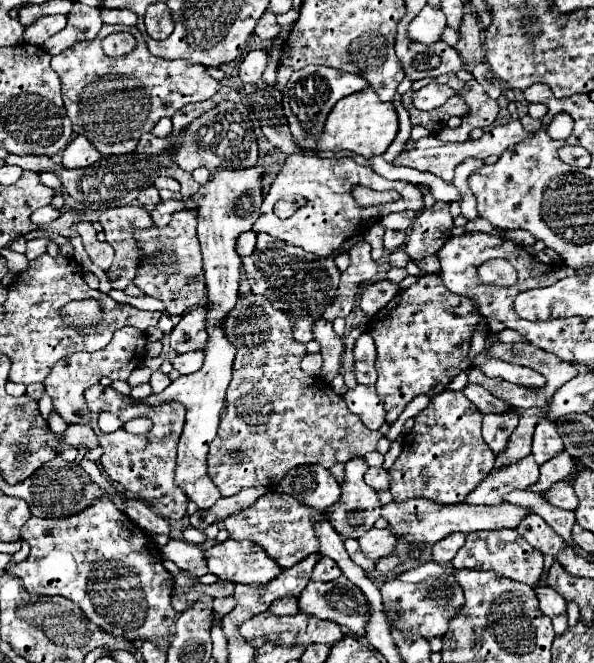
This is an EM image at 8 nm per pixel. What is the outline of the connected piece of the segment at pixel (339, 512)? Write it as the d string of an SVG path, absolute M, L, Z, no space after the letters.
M360 457L346 463L346 481L342 497L328 509L328 521L342 537L360 539L380 517L380 499L372 487L364 483L368 463Z

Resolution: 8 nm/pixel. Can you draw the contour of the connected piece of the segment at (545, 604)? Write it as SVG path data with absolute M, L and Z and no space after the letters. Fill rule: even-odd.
M538 583L538 585L534 587L534 591L536 591L536 597L538 597L538 601L540 601L540 609L542 609L544 615L556 617L556 615L566 613L566 599L564 599L558 591L550 589L550 587L544 585L544 583Z

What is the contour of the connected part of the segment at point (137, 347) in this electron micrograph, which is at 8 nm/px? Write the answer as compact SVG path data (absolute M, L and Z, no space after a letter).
M124 327L124 329L118 329L114 333L114 337L112 337L112 341L108 343L106 349L100 349L100 351L94 351L94 353L74 353L70 357L60 359L52 367L50 375L44 381L46 393L52 397L52 403L54 403L54 411L68 425L72 425L72 423L88 425L90 423L90 409L88 409L88 403L84 399L84 391L90 385L98 383L102 377L128 379L130 373L142 363L140 355L144 357L144 345L146 345L144 331L134 329L134 327Z

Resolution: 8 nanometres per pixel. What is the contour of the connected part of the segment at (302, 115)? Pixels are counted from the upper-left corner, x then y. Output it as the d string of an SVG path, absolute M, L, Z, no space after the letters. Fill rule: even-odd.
M308 65L292 73L288 85L282 89L282 109L288 119L288 127L294 137L294 143L306 153L318 153L318 139L320 139L320 133L324 131L324 123L332 107L342 97L362 91L366 87L368 87L368 81L364 81L364 77L356 77L354 73L344 73L332 67Z

